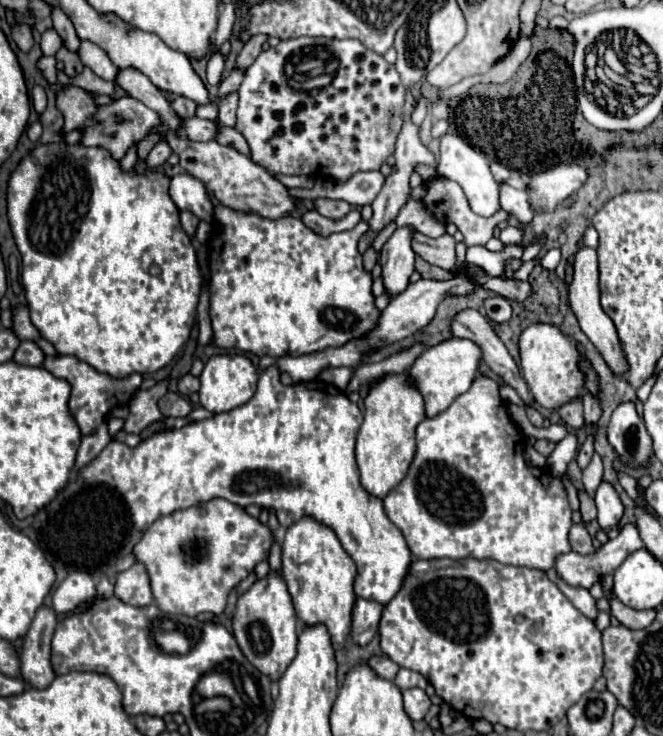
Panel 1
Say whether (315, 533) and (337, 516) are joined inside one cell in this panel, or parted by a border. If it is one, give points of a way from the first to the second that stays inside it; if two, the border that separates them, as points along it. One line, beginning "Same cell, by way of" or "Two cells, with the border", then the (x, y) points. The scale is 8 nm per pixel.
Two cells, with the border (284, 530), (304, 517), (314, 518), (317, 522), (331, 528), (337, 535), (345, 552), (353, 558), (357, 565), (354, 589), (358, 597)

